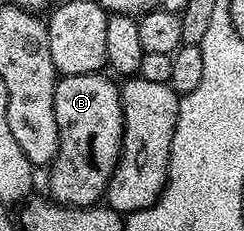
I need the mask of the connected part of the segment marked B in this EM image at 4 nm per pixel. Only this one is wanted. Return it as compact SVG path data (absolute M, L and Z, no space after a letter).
M99 72L73 74L59 76L55 81L53 110L57 114L59 149L49 165L51 177L47 180L47 188L51 191L49 196L54 203L89 208L98 205L107 195L107 183L119 161L119 151L123 148L123 107L119 97L120 85L110 75L103 75Z

